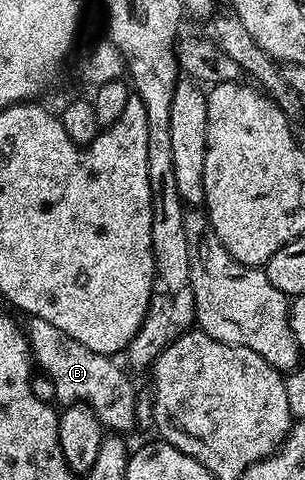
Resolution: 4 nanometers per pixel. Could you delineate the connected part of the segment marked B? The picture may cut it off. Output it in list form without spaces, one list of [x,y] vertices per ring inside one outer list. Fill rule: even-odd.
[[[29,318],[27,337],[31,357],[36,369],[49,377],[53,385],[53,394],[61,404],[84,402],[99,416],[101,425],[109,432],[125,432],[138,425],[135,404],[138,387],[120,370],[113,366],[114,359],[108,354],[91,352],[91,348],[83,348],[79,340],[71,340],[67,332],[47,324],[47,320]],[[29,324],[29,326],[28,326]]]

